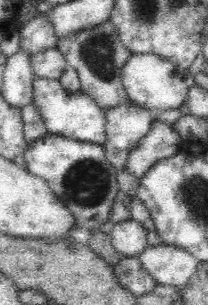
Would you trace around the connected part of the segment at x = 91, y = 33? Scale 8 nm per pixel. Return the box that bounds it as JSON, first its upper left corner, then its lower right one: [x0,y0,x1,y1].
[54,19,133,109]

